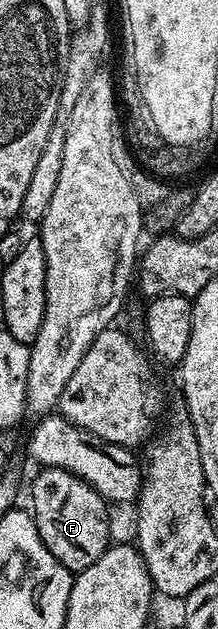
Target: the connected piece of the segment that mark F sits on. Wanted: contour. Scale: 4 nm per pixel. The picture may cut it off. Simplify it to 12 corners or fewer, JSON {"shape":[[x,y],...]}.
{"shape":[[43,467],[29,509],[72,571],[109,547],[108,502],[85,479]]}

